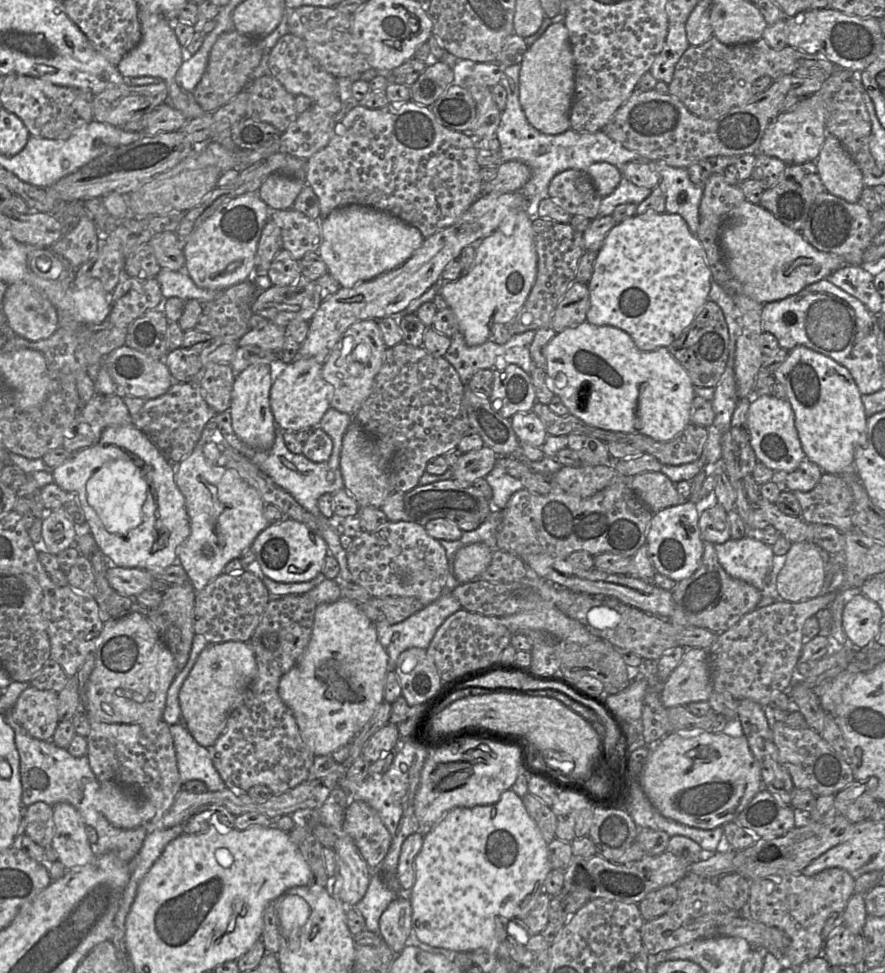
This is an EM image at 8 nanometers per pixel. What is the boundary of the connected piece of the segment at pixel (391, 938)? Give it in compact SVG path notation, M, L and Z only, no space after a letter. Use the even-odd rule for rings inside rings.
M408 892L396 897L382 913L379 935L395 953L400 953L412 930L412 906Z

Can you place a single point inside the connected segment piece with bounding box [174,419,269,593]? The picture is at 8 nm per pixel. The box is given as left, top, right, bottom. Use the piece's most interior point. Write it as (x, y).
(226, 514)

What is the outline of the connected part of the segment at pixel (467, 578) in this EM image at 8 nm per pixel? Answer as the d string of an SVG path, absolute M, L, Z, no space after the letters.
M473 543L458 550L453 562L453 575L460 584L477 580L492 560L493 550L485 543Z

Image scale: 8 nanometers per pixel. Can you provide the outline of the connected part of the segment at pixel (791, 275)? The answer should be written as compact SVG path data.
M747 200L725 219L720 246L732 277L741 286L741 294L763 305L795 295L850 265L838 255L817 250L800 232L790 229L771 212Z

